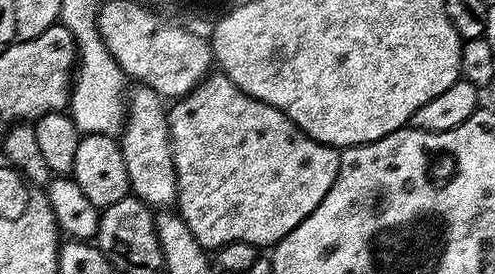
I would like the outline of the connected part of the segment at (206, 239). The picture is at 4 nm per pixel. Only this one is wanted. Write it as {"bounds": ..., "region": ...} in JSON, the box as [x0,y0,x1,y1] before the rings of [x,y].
{"bounds":[168,72,341,252],"region":[[[211,72],[207,74],[196,89],[177,99],[169,107],[168,115],[170,140],[174,152],[175,174],[178,177],[176,210],[188,224],[188,228],[192,228],[192,236],[196,236],[196,240],[200,240],[200,244],[207,252],[217,251],[219,246],[229,242],[251,242],[253,246],[259,248],[265,248],[265,246],[267,248],[273,247],[285,234],[292,232],[292,228],[300,225],[318,207],[318,202],[326,195],[328,188],[332,188],[332,184],[339,174],[341,153],[337,147],[324,145],[322,142],[315,140],[315,138],[309,138],[291,118],[284,116],[284,112],[280,112],[260,100],[251,98],[224,73]]]}

